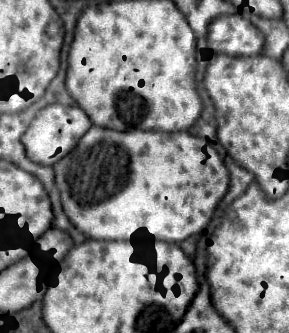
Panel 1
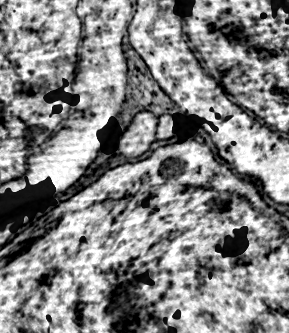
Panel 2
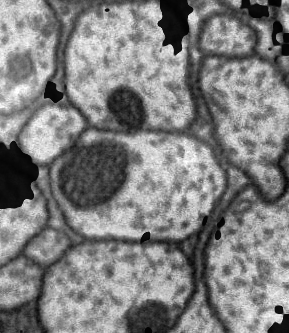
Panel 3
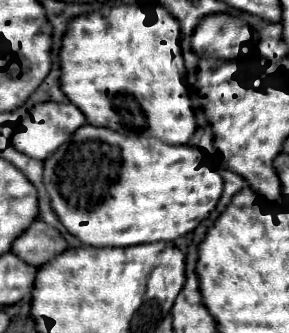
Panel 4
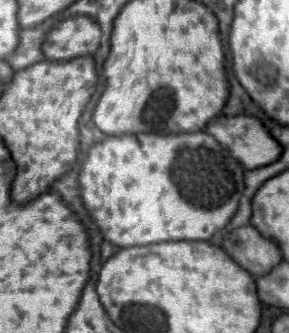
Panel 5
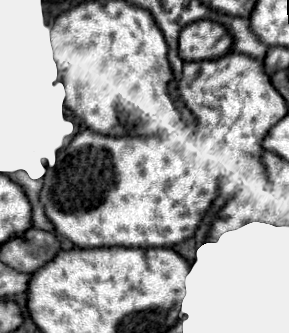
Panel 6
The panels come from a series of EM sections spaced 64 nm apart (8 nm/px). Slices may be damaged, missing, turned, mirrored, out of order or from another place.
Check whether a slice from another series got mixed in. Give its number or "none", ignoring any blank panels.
2

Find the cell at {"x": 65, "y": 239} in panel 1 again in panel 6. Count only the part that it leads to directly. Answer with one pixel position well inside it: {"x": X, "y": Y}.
{"x": 26, "y": 254}

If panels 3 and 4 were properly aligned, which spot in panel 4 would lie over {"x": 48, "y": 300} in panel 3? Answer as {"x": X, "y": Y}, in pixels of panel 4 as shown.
{"x": 49, "y": 300}

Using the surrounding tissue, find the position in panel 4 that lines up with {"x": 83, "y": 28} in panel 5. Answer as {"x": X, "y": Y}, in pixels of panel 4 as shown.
{"x": 205, "y": 29}

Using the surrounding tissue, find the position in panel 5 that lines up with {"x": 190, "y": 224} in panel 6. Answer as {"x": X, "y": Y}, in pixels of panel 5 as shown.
{"x": 112, "y": 227}

